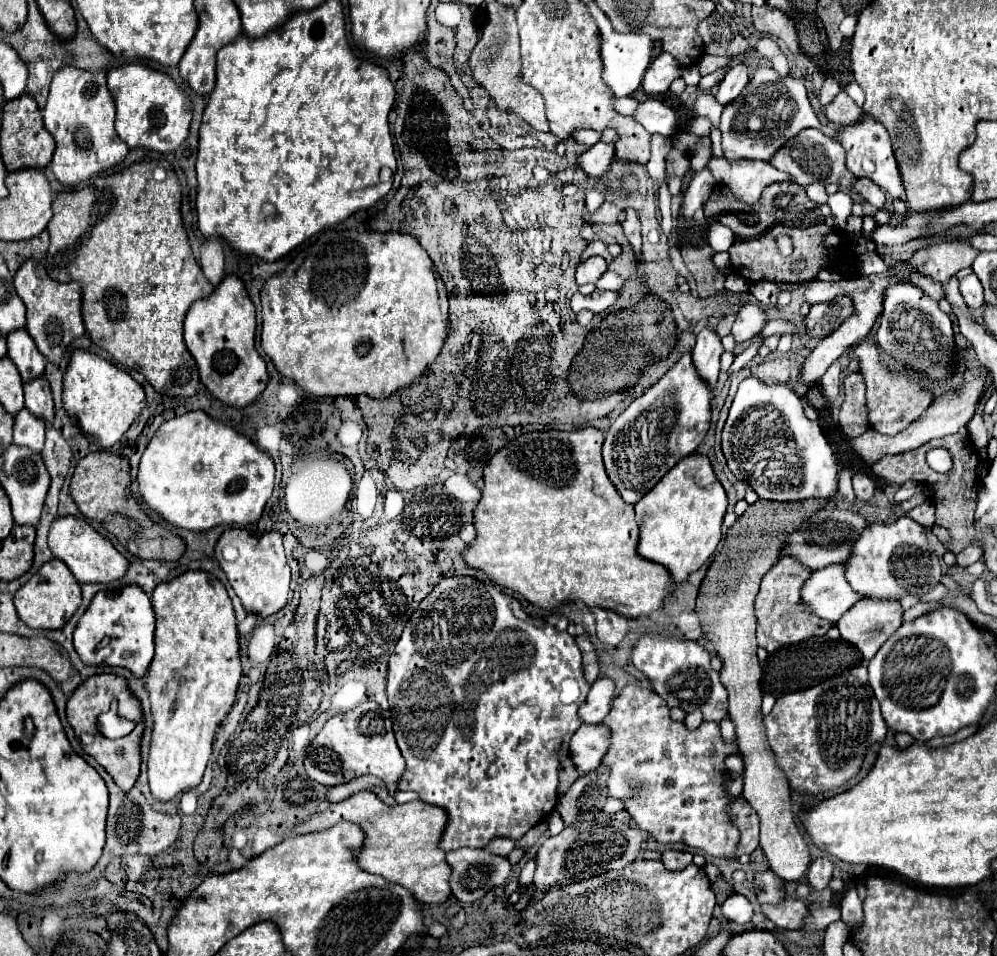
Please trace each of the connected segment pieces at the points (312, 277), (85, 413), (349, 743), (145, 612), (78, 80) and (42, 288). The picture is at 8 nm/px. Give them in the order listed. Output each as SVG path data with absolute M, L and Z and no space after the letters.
M325 231L317 237L317 241L309 247L309 255L305 257L303 265L297 273L289 279L281 279L281 275L271 277L261 291L261 305L263 305L263 331L261 331L261 349L273 361L275 369L299 385L305 393L315 397L357 397L367 395L371 399L387 399L395 391L413 385L439 357L447 333L449 333L449 307L447 307L447 291L439 275L433 271L433 261L421 249L415 237L401 235L401 233L353 233L353 231Z
M75 351L69 359L69 367L63 379L63 405L67 413L77 419L79 427L95 441L99 447L111 447L125 431L135 423L135 419L145 409L145 391L143 387L123 369L117 369L107 359L87 353Z
M367 701L345 715L331 717L309 745L305 769L313 781L325 787L335 787L363 775L375 775L387 785L391 795L395 795L399 791L399 777L405 773L405 761L393 737L391 713L383 711L377 703Z
M127 585L117 593L99 591L73 633L73 647L85 665L125 667L135 677L145 677L153 659L155 613L151 599L135 585Z
M63 67L57 71L51 81L47 105L43 109L43 123L57 143L51 171L61 185L79 185L89 177L123 163L129 153L127 145L113 129L113 97L107 91L107 75L101 71L91 73L77 67Z
M27 261L19 267L15 273L15 291L23 299L27 307L27 333L35 341L39 353L45 357L45 361L59 365L67 347L85 335L83 319L81 319L81 291L77 283L65 283L55 285L55 281L49 281L45 267L37 261Z

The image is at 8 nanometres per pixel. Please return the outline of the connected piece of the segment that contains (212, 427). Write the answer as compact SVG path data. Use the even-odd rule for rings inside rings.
M191 411L171 421L165 421L153 439L149 441L137 471L137 485L143 503L161 515L167 523L177 529L199 531L205 533L215 527L231 527L231 525L251 525L257 523L263 515L265 503L273 493L273 459L261 451L251 439L235 433L231 427L221 421L211 419L203 411Z

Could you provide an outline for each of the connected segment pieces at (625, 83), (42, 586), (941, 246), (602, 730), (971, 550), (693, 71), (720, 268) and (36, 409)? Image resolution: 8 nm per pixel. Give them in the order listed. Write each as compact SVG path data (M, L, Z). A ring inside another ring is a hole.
M595 1L587 3L591 17L597 21L597 27L603 35L603 79L605 83L613 89L615 97L629 97L637 91L637 87L641 85L641 79L651 63L651 51L653 51L653 41L647 33L617 33L613 31L613 27L609 25L609 19L605 17L605 13L599 9L599 5Z
M49 561L17 593L15 607L21 621L33 629L61 629L81 605L81 587L63 561Z
M949 239L925 249L917 249L907 263L923 275L929 275L939 283L947 283L961 269L971 267L977 255L979 251L973 249L967 239Z
M581 725L571 741L571 759L577 765L579 773L585 775L595 771L611 747L609 729L599 725Z
M977 545L965 547L961 553L957 553L957 565L959 565L959 567L973 565L973 563L979 561L979 559L981 559L981 547L977 547Z
M695 63L683 69L683 81L685 81L687 85L697 85L697 83L701 81L701 73L699 73L699 69L697 69Z
M715 253L713 257L713 265L715 265L715 271L719 275L733 275L733 269L731 269L731 263L729 263L729 253Z
M39 377L37 381L29 381L29 385L23 385L25 389L25 409L33 413L35 417L41 417L45 425L51 425L55 419L55 407L49 383Z

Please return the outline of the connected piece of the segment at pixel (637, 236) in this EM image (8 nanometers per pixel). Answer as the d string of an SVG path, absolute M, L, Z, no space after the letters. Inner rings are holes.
M627 209L625 211L625 221L621 223L623 225L623 231L625 231L625 237L633 249L633 255L635 255L635 263L641 261L641 225L639 225L639 217L633 209Z

